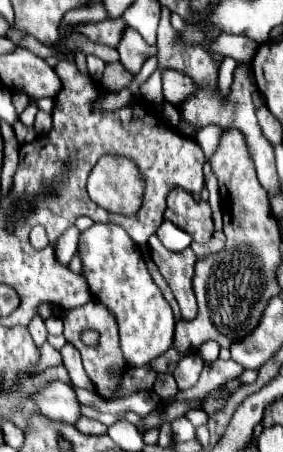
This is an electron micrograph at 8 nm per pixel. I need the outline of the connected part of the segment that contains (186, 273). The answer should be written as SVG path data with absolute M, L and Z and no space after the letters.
M151 236L149 252L161 276L167 280L169 288L173 290L179 302L183 320L193 320L197 316L197 300L193 292L193 268L197 262L195 252L191 248L181 252L171 252L159 242L157 236Z

